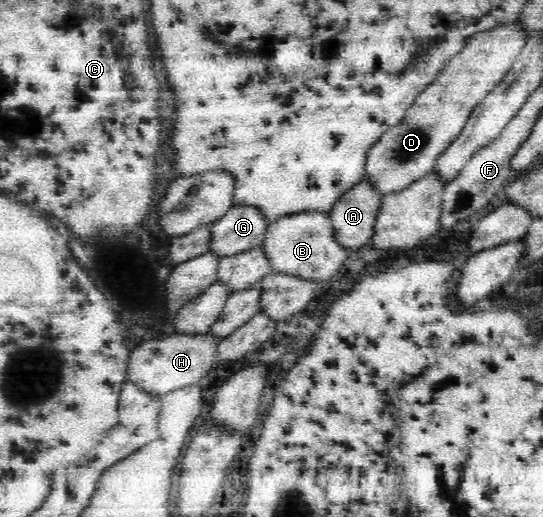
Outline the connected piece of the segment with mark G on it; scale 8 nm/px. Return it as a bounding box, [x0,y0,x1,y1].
[210,204,268,257]

